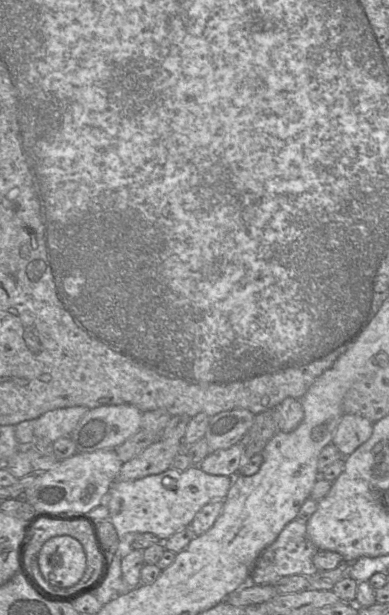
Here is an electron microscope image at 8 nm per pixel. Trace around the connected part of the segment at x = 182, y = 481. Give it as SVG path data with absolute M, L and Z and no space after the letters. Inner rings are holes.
M191 466L186 470L169 468L160 474L149 475L134 481L116 480L101 504L108 507L110 522L115 528L120 542L126 534L138 533L152 533L161 541L165 541L180 529L189 526L203 506L212 501L224 501L232 482L232 476L210 475L202 471L199 466Z

